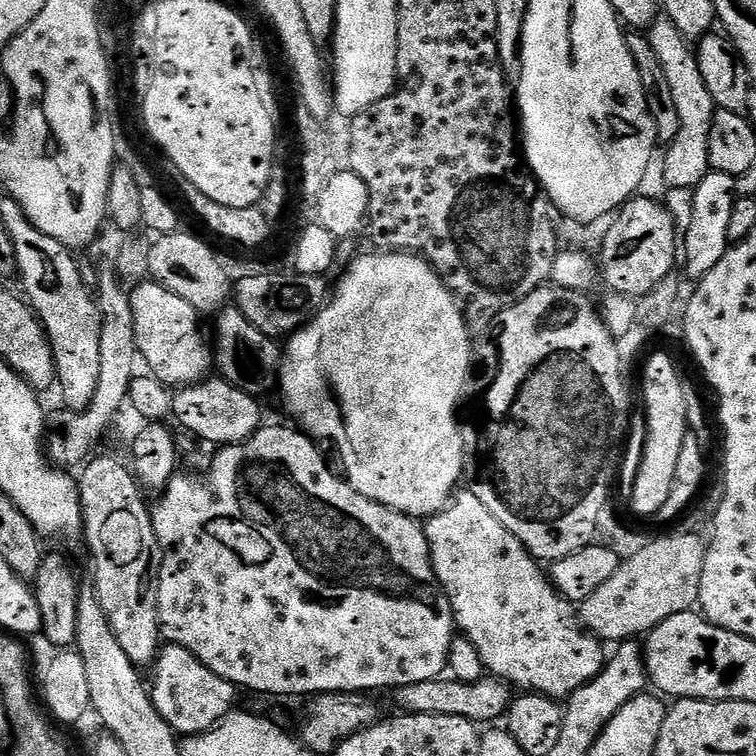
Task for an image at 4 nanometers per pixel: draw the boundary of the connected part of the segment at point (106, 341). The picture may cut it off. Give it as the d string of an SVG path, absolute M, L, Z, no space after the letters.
M115 271L99 273L98 291L94 299L102 322L102 338L98 338L98 363L102 365L102 370L98 370L98 390L94 390L90 406L85 412L59 410L53 416L51 413L46 424L46 455L53 464L65 470L72 470L75 464L83 465L93 455L92 447L107 434L116 415L126 408L130 386L138 375L136 364L140 351L134 334L134 314L129 293L126 288L124 292L123 287L125 285Z

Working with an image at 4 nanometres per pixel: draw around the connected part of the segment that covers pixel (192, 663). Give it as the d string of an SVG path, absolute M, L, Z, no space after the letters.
M168 644L161 647L150 672L150 691L154 706L173 732L181 737L199 736L202 732L209 732L237 707L236 685L214 674L214 670L202 666L202 662L198 662L198 658L194 658L194 654L190 654L190 650L182 646Z

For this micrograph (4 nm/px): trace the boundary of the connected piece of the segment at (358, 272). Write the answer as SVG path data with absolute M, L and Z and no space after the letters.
M380 250L377 256L360 256L344 272L344 277L334 284L334 291L324 307L308 321L304 327L287 337L286 347L282 352L280 370L278 373L278 392L293 416L295 423L311 439L317 442L329 440L340 455L343 475L350 486L360 494L366 494L374 502L387 508L398 510L413 518L438 516L449 507L454 493L464 476L464 442L465 433L458 419L458 409L462 397L470 384L470 373L474 368L474 340L468 337L470 324L466 319L465 309L461 301L449 290L442 277L432 269L432 265L422 256L411 252L394 252Z

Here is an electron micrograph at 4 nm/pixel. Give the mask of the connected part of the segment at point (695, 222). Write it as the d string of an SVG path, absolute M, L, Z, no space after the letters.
M708 171L706 178L691 193L692 213L688 216L688 229L682 232L682 268L688 271L692 282L698 282L727 254L730 241L730 214L738 199L735 188L736 177L725 172Z

